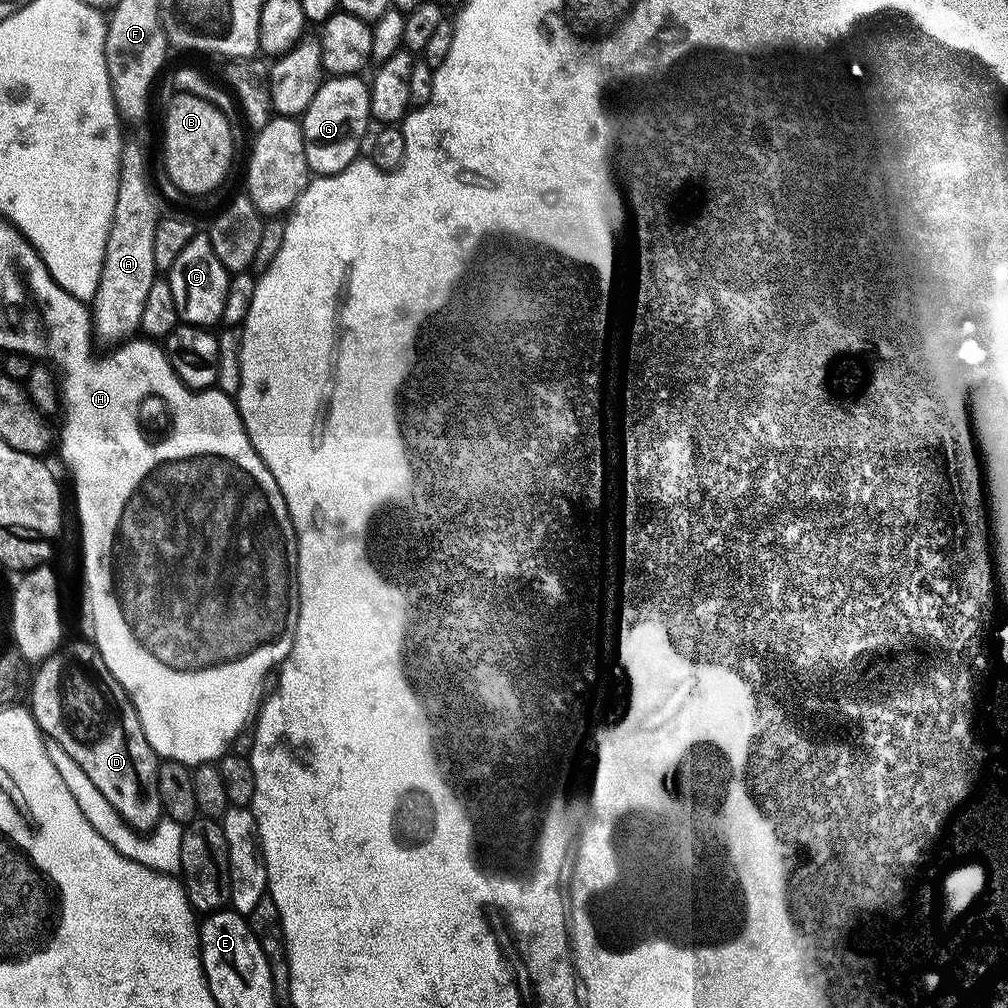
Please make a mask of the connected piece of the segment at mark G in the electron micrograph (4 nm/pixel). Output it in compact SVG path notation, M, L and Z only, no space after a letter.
M360 74L333 76L325 79L318 94L314 94L314 102L310 102L300 120L309 173L316 176L336 176L361 155L360 143L365 143L369 135L368 124L372 120L368 85L369 81Z

